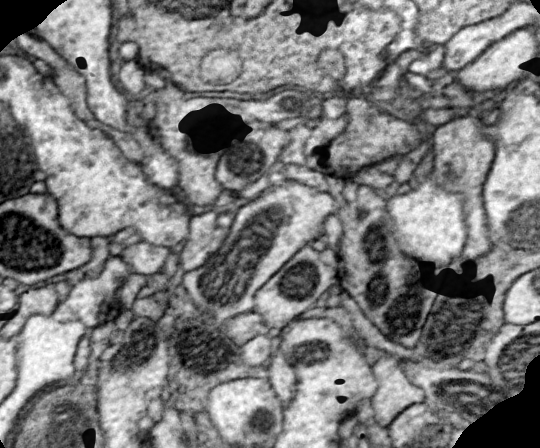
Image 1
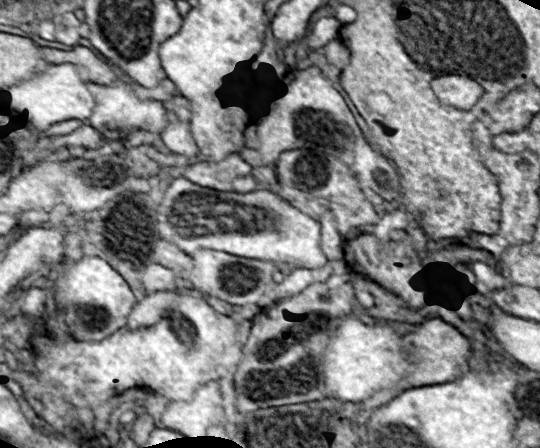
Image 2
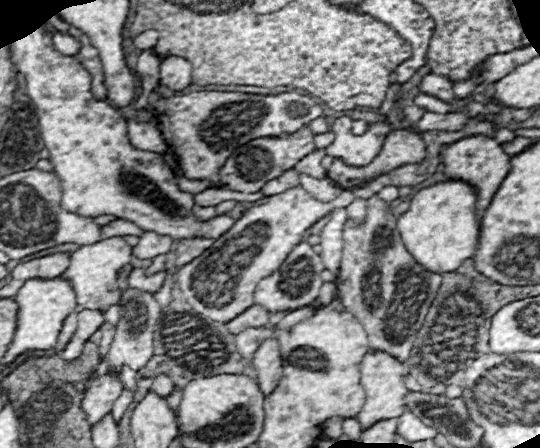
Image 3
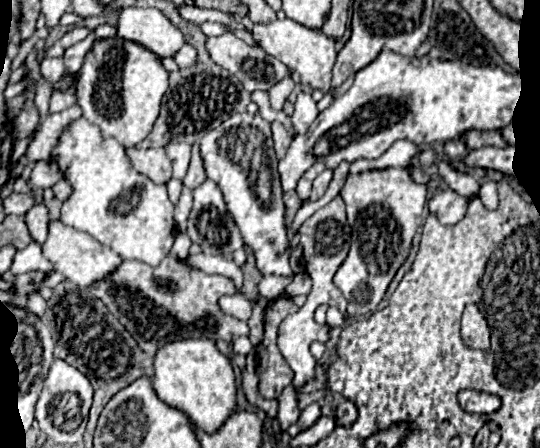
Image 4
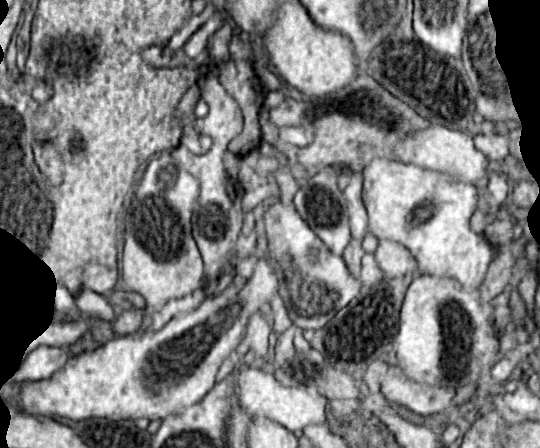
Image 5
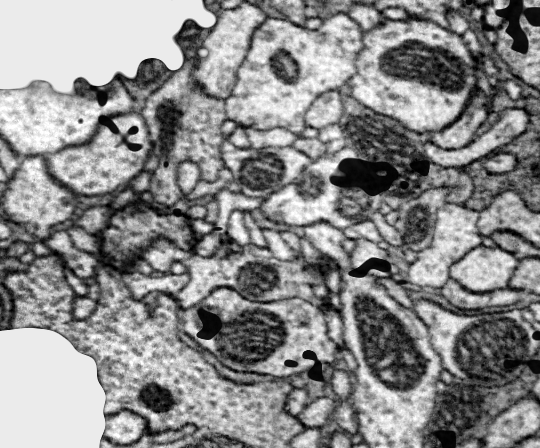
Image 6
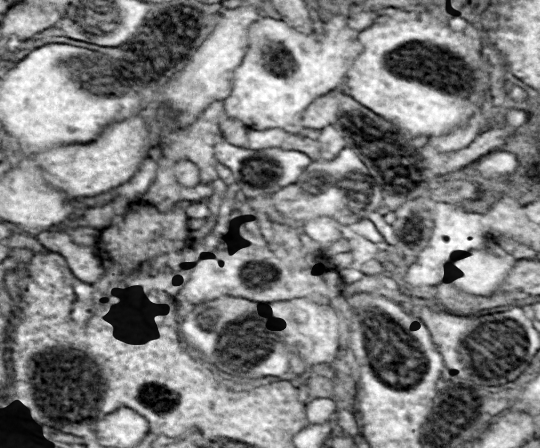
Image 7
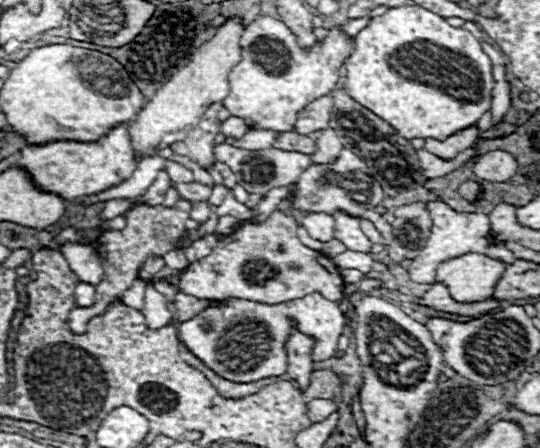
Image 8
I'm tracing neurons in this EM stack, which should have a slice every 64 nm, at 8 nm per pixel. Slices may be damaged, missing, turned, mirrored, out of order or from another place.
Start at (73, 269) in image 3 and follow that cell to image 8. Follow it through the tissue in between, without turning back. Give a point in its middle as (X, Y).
(454, 234)

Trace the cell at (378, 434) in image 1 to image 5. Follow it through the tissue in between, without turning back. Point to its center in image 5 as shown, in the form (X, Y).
(525, 195)

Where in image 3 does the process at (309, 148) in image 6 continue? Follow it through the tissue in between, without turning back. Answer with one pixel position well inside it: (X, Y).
(256, 316)

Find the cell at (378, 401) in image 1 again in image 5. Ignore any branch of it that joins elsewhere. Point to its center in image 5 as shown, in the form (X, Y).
(452, 152)

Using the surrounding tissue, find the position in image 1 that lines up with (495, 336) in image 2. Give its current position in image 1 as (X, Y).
(481, 88)

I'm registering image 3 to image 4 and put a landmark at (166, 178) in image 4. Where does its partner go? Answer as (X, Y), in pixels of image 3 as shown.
(276, 338)

